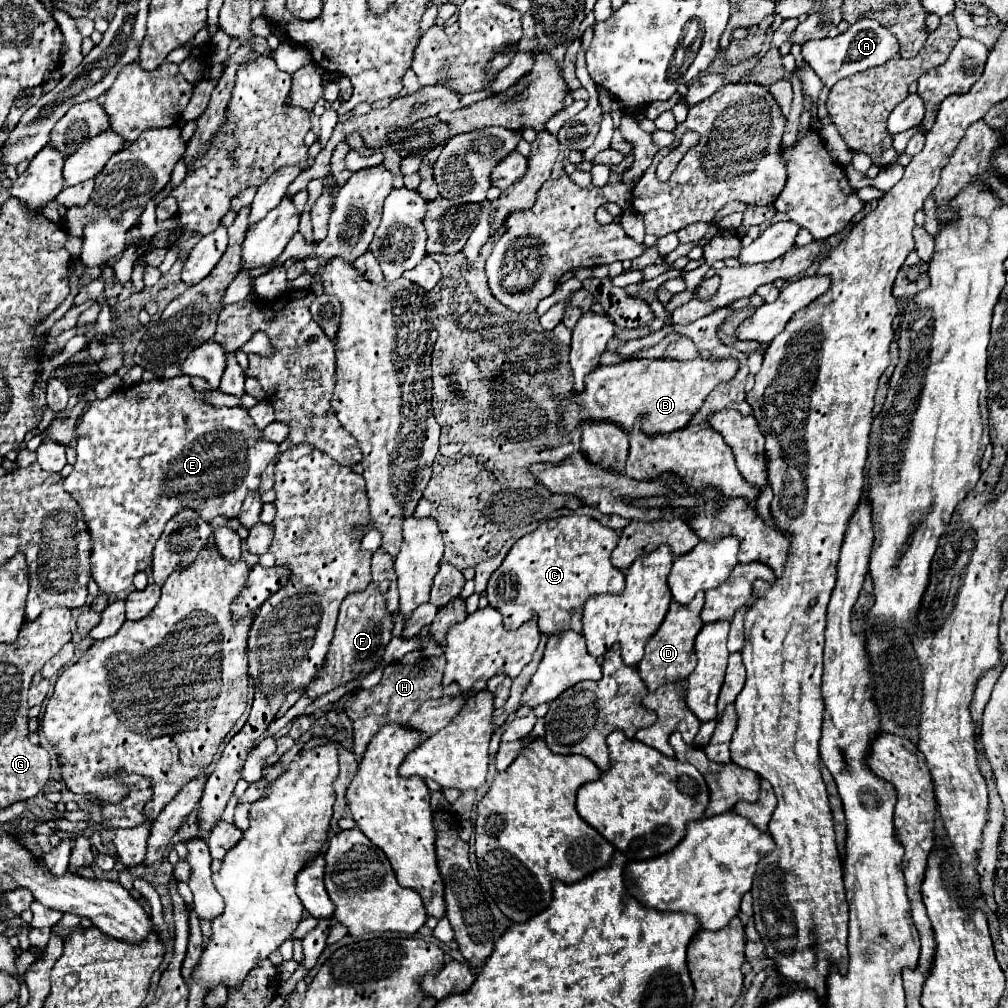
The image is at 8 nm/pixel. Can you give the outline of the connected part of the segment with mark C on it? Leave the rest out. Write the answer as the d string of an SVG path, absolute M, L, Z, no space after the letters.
M586 515L578 517L560 517L558 525L554 529L548 529L548 525L540 525L536 531L524 535L518 539L510 553L506 555L504 563L492 573L492 579L488 581L488 601L494 609L498 609L504 617L506 629L518 629L522 623L532 619L534 615L540 617L540 631L546 635L556 635L568 629L582 631L582 609L586 599L600 593L622 593L624 591L624 573L610 563L610 553L618 545L618 535L614 529L604 527L596 519L590 519Z

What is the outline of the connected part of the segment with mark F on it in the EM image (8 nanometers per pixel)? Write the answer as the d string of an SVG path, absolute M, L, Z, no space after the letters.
M370 583L368 589L350 593L340 605L336 631L334 631L334 639L330 643L326 661L324 661L322 669L316 673L316 677L312 679L312 683L304 687L304 695L310 701L314 701L314 699L322 697L324 693L354 681L358 675L374 671L376 663L384 657L386 645L392 639L392 629L394 629L394 617L386 609L386 597L380 593L378 585Z

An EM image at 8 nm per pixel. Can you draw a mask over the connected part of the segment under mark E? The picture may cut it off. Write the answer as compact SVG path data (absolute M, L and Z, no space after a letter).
M180 375L180 377L172 377L172 379L154 379L154 381L148 381L148 383L140 381L140 383L116 389L110 397L106 397L102 401L94 399L88 405L86 413L82 415L82 419L76 427L76 453L78 453L78 461L76 461L72 473L64 479L64 489L78 501L78 505L84 511L86 527L88 527L90 537L92 537L92 557L90 557L92 577L98 583L100 591L110 595L110 593L120 593L120 591L126 591L128 587L132 587L132 577L138 571L146 571L150 567L154 543L162 535L162 531L164 531L166 523L172 519L172 515L178 515L184 509L194 509L204 521L212 521L218 515L222 515L226 519L238 517L246 495L258 491L260 475L268 467L268 463L274 459L274 455L278 453L278 445L264 439L262 431L254 425L254 421L252 421L252 417L248 415L246 409L240 409L240 407L214 407L214 405L206 403L204 397L190 387L190 377Z

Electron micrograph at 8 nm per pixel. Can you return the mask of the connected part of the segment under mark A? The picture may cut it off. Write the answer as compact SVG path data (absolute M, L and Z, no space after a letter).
M862 19L860 23L850 25L850 29L834 39L826 37L826 39L814 39L814 41L806 41L802 45L802 57L804 61L814 69L814 73L820 77L820 81L824 83L824 87L832 87L836 81L850 77L854 73L884 65L886 61L890 61L892 57L898 55L898 41L896 37L884 29L880 23L876 23L874 19Z

